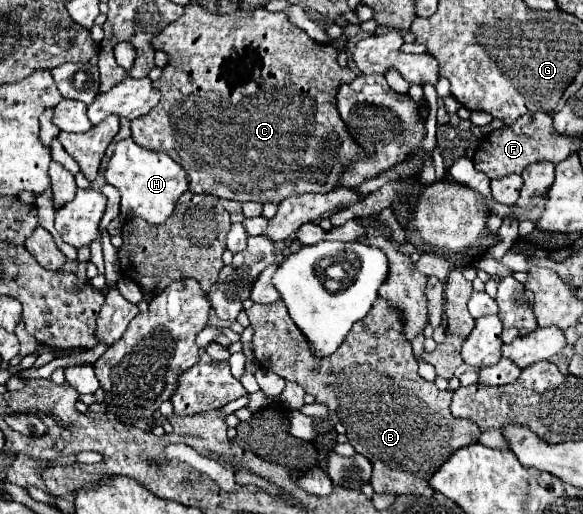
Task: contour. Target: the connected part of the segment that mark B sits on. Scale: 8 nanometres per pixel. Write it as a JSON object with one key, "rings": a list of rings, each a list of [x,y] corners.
{"rings":[[[377,298],[373,310],[369,310],[369,314],[353,326],[345,342],[329,358],[313,358],[303,334],[289,318],[287,308],[281,300],[273,304],[253,304],[249,308],[249,320],[255,328],[253,344],[259,364],[273,364],[273,372],[277,372],[281,378],[301,384],[305,392],[315,396],[315,402],[337,412],[339,422],[347,428],[349,444],[355,448],[355,452],[367,456],[373,466],[371,486],[375,492],[433,496],[435,492],[427,484],[431,474],[457,448],[469,446],[479,440],[481,430],[477,424],[451,416],[451,392],[439,390],[435,384],[423,380],[417,374],[417,362],[413,358],[411,344],[403,334],[405,322],[401,314],[397,314],[397,310],[393,310],[393,306],[389,306],[383,298]]]}

